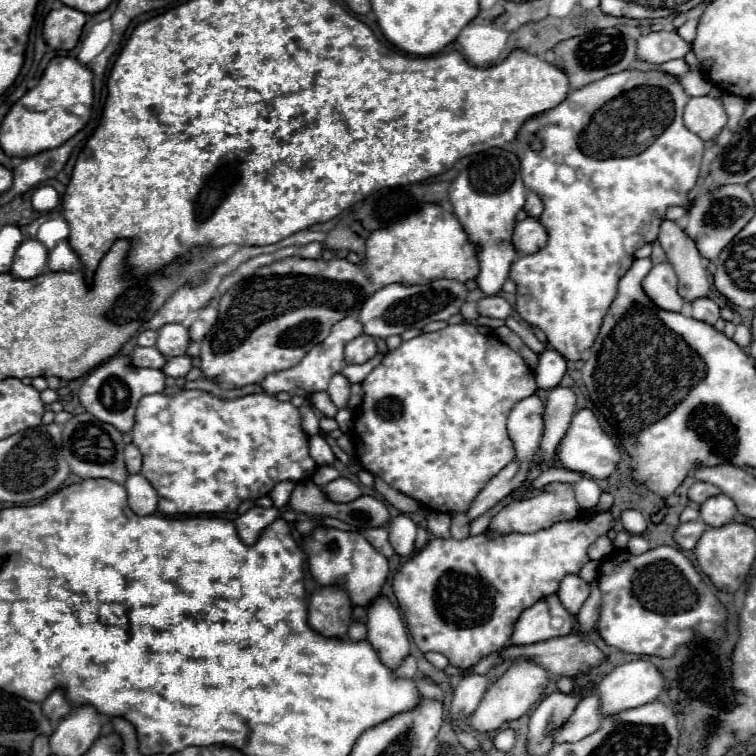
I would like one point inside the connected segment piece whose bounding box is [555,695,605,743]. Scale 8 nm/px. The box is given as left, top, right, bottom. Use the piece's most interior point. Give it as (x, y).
(587, 718)

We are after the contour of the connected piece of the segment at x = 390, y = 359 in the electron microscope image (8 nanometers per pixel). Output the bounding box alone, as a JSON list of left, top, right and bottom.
[353,323,537,513]

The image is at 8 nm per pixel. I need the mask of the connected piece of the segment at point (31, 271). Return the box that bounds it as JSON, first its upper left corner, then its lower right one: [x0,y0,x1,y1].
[11,239,47,279]

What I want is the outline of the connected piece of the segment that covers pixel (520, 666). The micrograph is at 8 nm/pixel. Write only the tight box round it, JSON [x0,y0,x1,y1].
[471,659,549,733]

